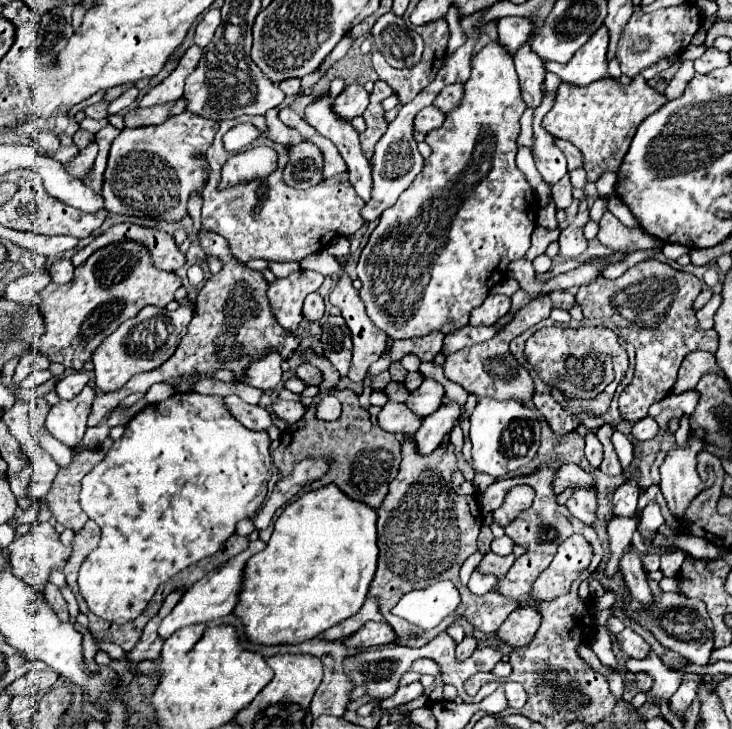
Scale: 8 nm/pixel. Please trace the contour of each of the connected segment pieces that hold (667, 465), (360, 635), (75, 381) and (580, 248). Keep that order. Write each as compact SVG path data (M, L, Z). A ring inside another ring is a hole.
M690 430L688 444L676 446L668 452L660 466L660 490L674 516L684 514L688 504L696 498L704 482L696 472L696 456L706 448L706 432Z
M368 622L364 628L360 628L356 634L352 634L344 644L348 648L374 648L374 646L384 646L396 640L396 634L388 624L384 622Z
M74 372L70 376L64 376L58 384L56 384L56 392L60 396L60 400L72 400L74 396L80 394L80 390L88 384L88 376L84 372Z
M580 200L576 218L570 222L570 226L566 230L560 232L560 238L558 238L560 254L564 258L576 258L578 254L582 254L586 250L588 240L584 238L584 226L586 226L588 220L590 220L588 204L586 204L586 200Z

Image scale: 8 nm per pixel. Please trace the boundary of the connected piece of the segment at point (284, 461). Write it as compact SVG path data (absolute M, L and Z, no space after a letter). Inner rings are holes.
M344 388L344 390L338 390L336 396L342 402L342 414L340 414L340 418L336 422L322 422L322 420L318 420L316 414L314 414L316 412L316 402L312 402L306 408L304 416L296 424L286 426L286 430L282 432L280 444L272 452L274 464L286 476L288 472L292 472L292 466L298 460L304 460L306 456L330 456L332 458L332 466L330 466L330 470L328 470L328 474L324 478L320 478L318 482L314 482L314 488L322 488L326 484L336 484L348 498L352 498L356 502L364 502L370 508L378 508L382 504L386 492L388 492L388 484L392 482L392 476L396 476L396 472L398 472L398 466L400 466L400 442L396 440L394 434L384 432L380 426L372 426L370 414L360 408L358 394L354 390Z

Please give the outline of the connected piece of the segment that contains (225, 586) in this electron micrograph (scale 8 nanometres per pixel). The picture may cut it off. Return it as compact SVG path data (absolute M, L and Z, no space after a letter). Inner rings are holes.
M256 540L256 542L250 542L250 548L246 552L242 552L240 556L236 556L236 560L230 560L228 564L216 568L216 572L204 576L204 580L198 580L190 590L184 592L182 600L174 606L174 610L162 620L162 624L158 626L158 636L162 640L170 638L176 630L184 628L184 626L192 626L192 624L206 624L206 622L212 622L216 618L222 618L222 616L228 616L234 606L236 606L236 600L238 600L238 592L242 588L242 568L244 564L248 562L250 556L258 554L264 550L264 542L262 540Z

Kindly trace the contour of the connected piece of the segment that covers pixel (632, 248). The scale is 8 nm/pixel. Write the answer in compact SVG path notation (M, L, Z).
M604 212L604 216L598 222L598 240L620 252L636 252L636 250L662 249L663 243L658 239L646 234L640 227L629 228L624 226L616 216L610 212Z

